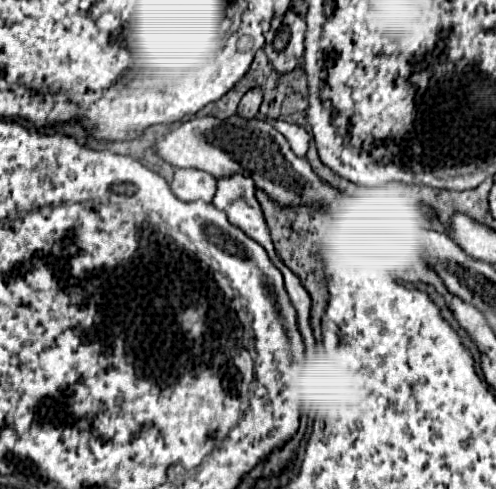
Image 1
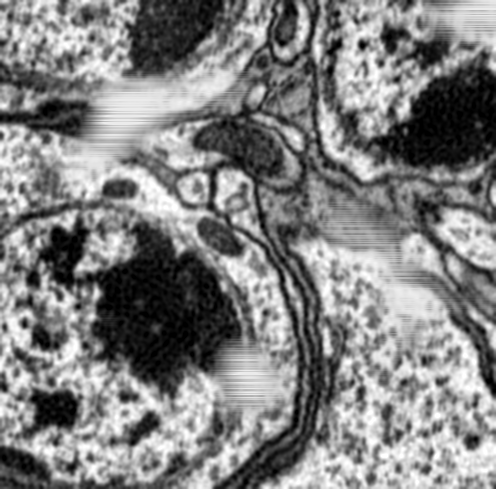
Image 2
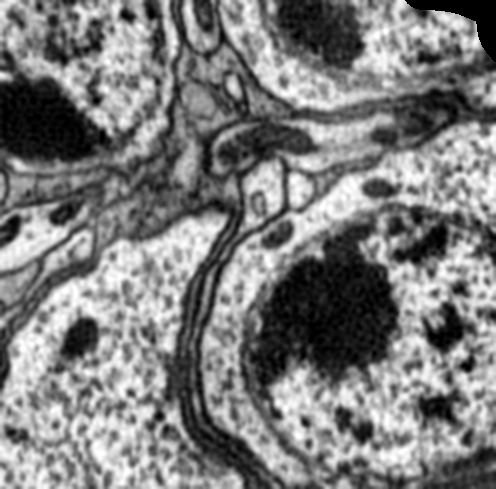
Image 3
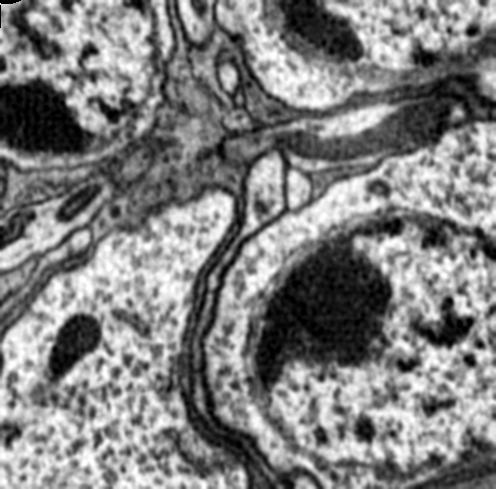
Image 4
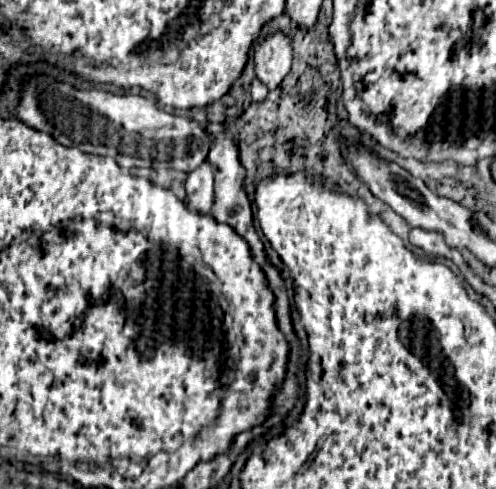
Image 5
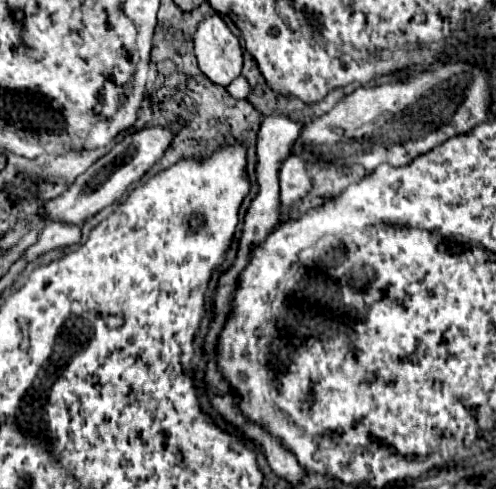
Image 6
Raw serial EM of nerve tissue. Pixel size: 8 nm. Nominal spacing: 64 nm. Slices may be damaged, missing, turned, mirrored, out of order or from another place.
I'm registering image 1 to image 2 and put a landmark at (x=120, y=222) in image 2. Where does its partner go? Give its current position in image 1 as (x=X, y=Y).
(x=120, y=222)

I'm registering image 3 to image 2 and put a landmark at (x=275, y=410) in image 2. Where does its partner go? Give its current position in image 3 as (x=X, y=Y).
(x=220, y=410)

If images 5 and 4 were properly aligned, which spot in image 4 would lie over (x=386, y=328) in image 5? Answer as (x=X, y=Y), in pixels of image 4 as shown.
(x=109, y=328)

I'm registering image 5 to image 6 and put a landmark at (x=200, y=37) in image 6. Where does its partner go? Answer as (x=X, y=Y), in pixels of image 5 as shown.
(x=295, y=37)

